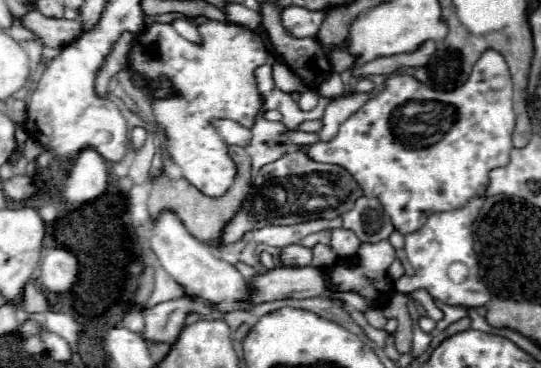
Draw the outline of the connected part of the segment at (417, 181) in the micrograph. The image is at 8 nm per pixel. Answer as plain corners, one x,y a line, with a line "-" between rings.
485,51
475,63
467,83
455,91
433,91
409,75
395,75
387,79
385,89
353,113
341,125
335,139
301,149
313,161
345,167
363,189
363,195
379,199
395,229
407,235
421,229
431,213
451,211
453,207
461,207
467,199
483,195
487,187
487,173
493,167
509,163
509,153
513,149
511,135
515,127
511,97
511,75
503,55
497,51

